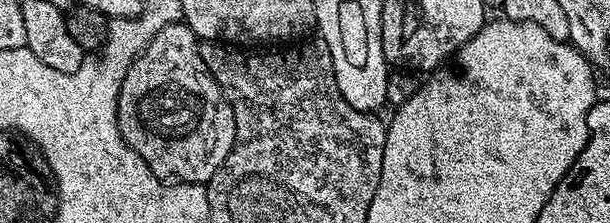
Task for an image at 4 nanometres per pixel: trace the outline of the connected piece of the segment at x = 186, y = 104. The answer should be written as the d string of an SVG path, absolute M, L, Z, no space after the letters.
M184 21L163 27L147 44L147 48L127 68L117 101L117 123L125 143L151 168L156 178L173 182L208 184L211 176L224 164L235 144L235 116L231 104L225 99L220 84L203 64L201 42L197 33Z

